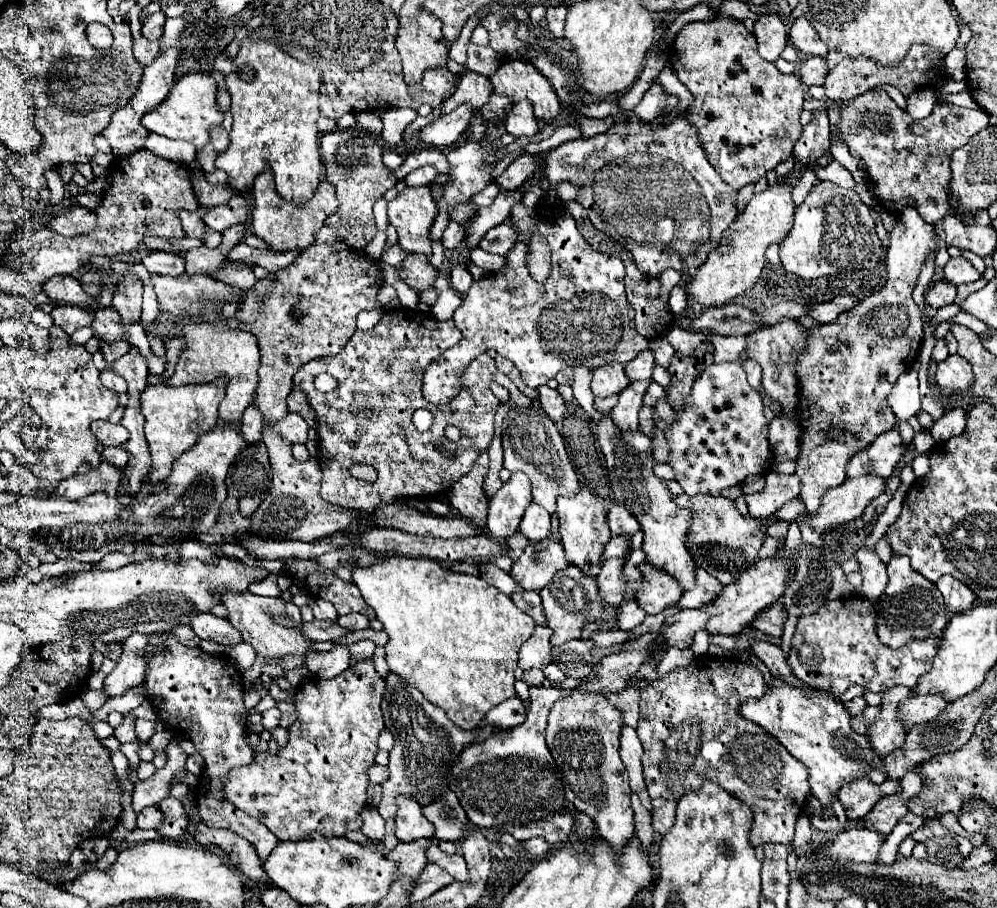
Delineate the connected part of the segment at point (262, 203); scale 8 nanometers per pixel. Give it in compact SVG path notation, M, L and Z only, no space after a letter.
M266 167L254 181L252 187L254 195L254 207L252 207L252 229L254 235L264 239L272 249L276 251L288 251L288 249L306 249L314 243L314 235L324 227L324 221L328 215L332 215L338 209L338 199L334 193L334 187L328 181L320 181L316 187L312 199L304 201L302 205L288 203L282 199L274 185L274 173L270 167Z

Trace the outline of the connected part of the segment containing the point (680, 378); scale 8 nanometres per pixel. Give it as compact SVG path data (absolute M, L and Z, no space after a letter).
M702 343L690 359L680 359L678 355L674 357L668 369L672 377L672 391L668 395L668 401L674 409L678 409L678 403L682 403L686 395L690 395L692 383L698 379L700 371L706 365L712 365L712 345L710 343Z

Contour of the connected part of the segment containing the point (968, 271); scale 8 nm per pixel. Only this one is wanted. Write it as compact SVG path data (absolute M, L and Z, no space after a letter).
M956 257L956 259L950 259L948 265L944 267L944 279L950 279L950 283L954 283L958 287L958 285L972 283L972 281L980 279L980 275L968 259Z

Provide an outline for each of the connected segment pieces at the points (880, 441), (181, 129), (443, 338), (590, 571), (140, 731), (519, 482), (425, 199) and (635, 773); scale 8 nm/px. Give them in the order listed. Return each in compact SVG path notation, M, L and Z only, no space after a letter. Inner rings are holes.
M894 427L892 431L876 437L876 441L868 447L852 455L846 465L846 477L850 479L858 475L880 475L886 479L896 469L902 451L904 441L898 435L898 427Z
M190 73L178 79L174 83L168 97L162 101L162 105L142 119L144 127L152 133L170 137L170 139L184 139L196 145L196 149L202 149L210 141L210 127L220 125L224 119L224 113L220 111L216 103L216 83L210 75L204 73Z
M400 307L400 309L394 309L394 311L384 311L384 313L382 313L382 319L380 319L380 321L376 323L376 327L372 327L370 331L366 331L366 333L360 333L360 331L358 331L358 333L354 333L352 339L348 341L348 345L346 345L338 355L312 359L310 363L306 363L306 365L294 375L294 381L298 381L300 387L306 391L308 403L310 403L310 407L316 411L316 417L318 417L318 419L316 419L316 421L318 421L318 455L316 455L316 459L318 459L320 469L322 469L322 489L320 489L320 497L322 497L326 503L338 505L338 507L344 507L344 509L350 509L350 511L356 511L356 513L360 513L360 515L370 515L370 511L374 511L374 507L378 507L378 503L394 503L394 501L398 501L398 499L402 499L402 497L430 499L430 497L446 495L446 493L450 491L452 483L470 471L470 467L472 467L474 459L480 455L480 451L488 449L488 445L490 445L490 441L492 441L492 437L494 437L494 413L496 413L496 407L500 405L500 401L498 401L498 399L494 397L494 393L490 391L490 377L492 377L492 373L496 371L496 365L494 365L494 359L492 359L488 353L478 355L478 357L466 367L466 373L462 373L462 389L460 389L460 393L458 393L450 403L446 403L444 407L436 407L436 405L428 403L428 401L424 399L424 395L422 395L422 375L424 375L426 367L428 367L432 361L436 361L446 349L454 347L458 341L460 341L460 331L454 327L454 321L452 321L452 319L448 319L448 321L436 321L436 319L430 317L428 313L424 313L424 317L422 317L420 311L412 311L412 309ZM320 373L330 373L330 375L338 381L338 387L336 387L334 391L328 391L328 393L316 391L316 387L314 387L314 383L312 383L312 377L316 377L316 375L320 375ZM448 425L454 425L454 427L460 429L462 437L460 437L458 443L446 439L444 429L446 429ZM442 451L452 451L454 457L450 459L450 457L446 457ZM352 465L372 465L372 467L376 469L376 473L378 473L376 481L362 481L362 479L352 477L352 475L350 475L350 467L352 467Z
M580 487L580 491L572 497L560 497L558 499L558 511L560 519L560 535L562 535L562 545L566 549L566 559L580 567L586 575L596 577L600 571L600 561L602 561L602 549L610 541L610 529L606 527L606 511L602 501L598 501L588 487Z
M138 719L138 721L136 721L136 737L146 743L146 741L150 741L152 735L154 735L154 721Z
M514 473L508 483L490 499L488 533L498 541L506 541L518 531L526 507L532 503L530 479L524 473Z
M406 187L388 203L388 217L404 251L430 257L428 231L436 217L436 203L430 195L430 187Z
M622 725L620 731L620 757L626 765L626 771L630 775L630 787L634 793L638 793L638 797L642 799L644 807L652 811L652 803L644 785L644 777L642 777L642 743L638 739L638 733L634 727Z

